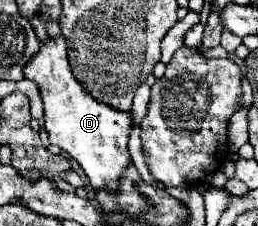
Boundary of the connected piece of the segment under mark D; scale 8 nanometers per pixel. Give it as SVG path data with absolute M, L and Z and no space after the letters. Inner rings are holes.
M59 35L57 39L47 39L41 43L41 49L31 57L31 61L23 67L25 79L31 79L41 93L43 109L45 109L45 125L49 143L61 147L69 153L85 171L95 191L101 187L117 189L119 175L129 165L129 131L131 131L131 115L125 111L111 109L101 101L95 101L83 85L73 77L69 61L67 61L67 47L65 37Z

